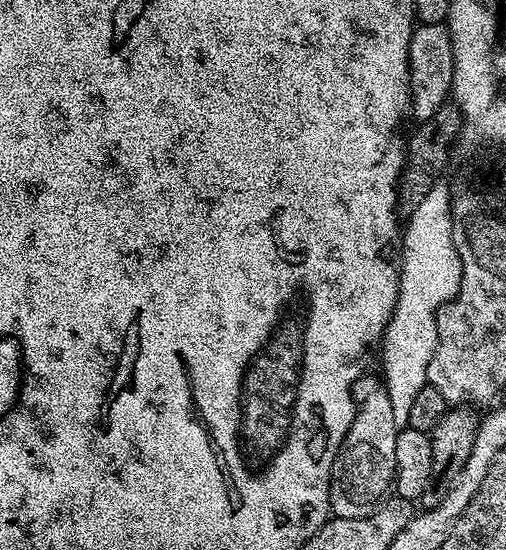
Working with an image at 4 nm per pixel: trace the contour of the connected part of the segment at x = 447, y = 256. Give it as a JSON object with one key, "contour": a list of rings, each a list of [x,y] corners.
{"contour":[[[432,187],[403,225],[402,247],[398,252],[400,289],[382,337],[382,383],[390,394],[390,410],[400,426],[407,425],[414,398],[428,384],[430,358],[434,358],[436,349],[436,311],[447,300],[455,298],[460,288],[462,266],[460,251],[452,241],[452,200],[447,190],[440,187]]]}

